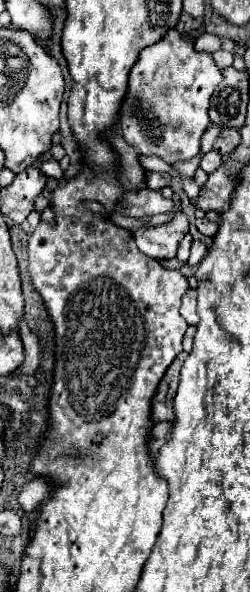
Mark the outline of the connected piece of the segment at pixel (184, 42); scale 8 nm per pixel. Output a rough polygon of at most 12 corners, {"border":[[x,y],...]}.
{"border":[[170,29],[140,51],[120,135],[168,165],[200,151],[222,73]]}

